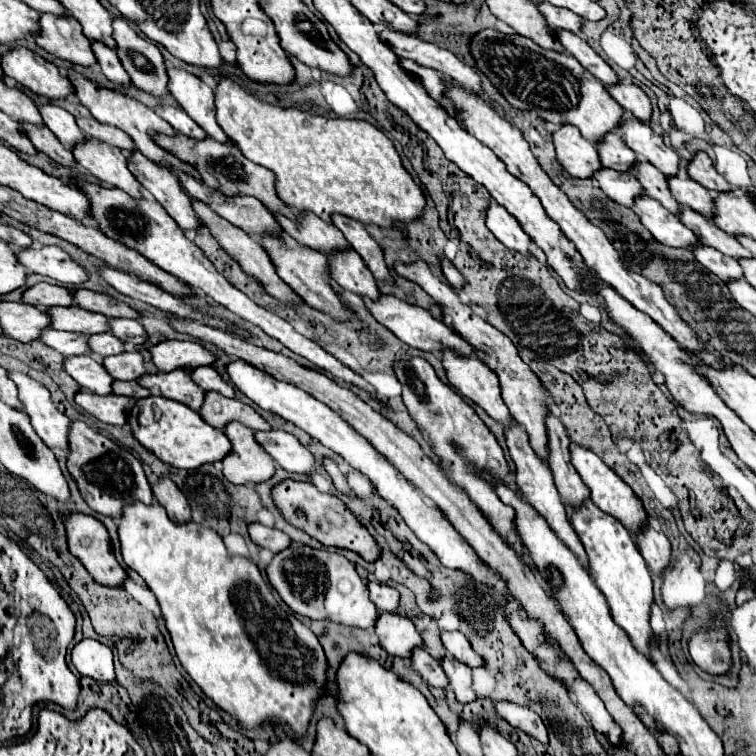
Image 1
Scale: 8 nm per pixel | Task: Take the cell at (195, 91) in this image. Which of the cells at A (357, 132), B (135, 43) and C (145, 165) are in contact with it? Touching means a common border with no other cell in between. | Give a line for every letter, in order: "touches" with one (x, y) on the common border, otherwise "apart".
A: touches (217, 120)
B: touches (168, 79)
C: apart

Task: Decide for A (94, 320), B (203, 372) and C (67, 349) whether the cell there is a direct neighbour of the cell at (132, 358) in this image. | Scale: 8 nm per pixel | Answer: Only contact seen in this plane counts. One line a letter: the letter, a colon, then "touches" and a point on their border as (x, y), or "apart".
A: apart
B: apart
C: apart

